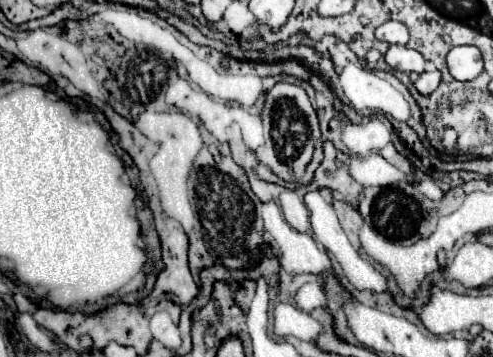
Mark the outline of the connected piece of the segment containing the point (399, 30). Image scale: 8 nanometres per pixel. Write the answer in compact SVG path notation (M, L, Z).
M385 21L383 25L377 27L375 37L379 41L387 41L389 45L407 45L409 41L409 31L403 23L399 21Z

